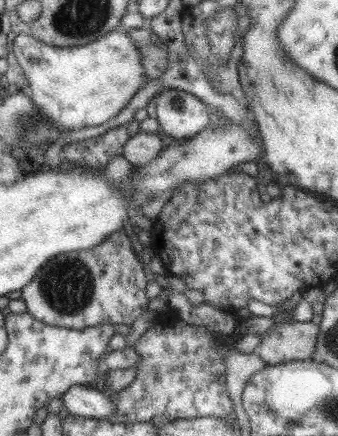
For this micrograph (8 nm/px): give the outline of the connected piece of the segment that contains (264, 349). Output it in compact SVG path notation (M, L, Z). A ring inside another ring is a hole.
M310 321L288 322L262 335L255 352L269 365L313 359L319 325Z

